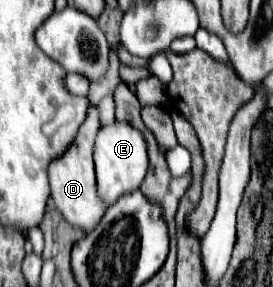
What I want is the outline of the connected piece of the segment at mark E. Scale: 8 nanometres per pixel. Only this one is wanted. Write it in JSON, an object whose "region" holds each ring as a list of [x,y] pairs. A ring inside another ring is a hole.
{"region":[[[111,123],[105,125],[95,141],[95,171],[97,171],[97,191],[107,205],[113,205],[121,195],[133,193],[139,189],[149,167],[147,141],[139,129],[133,129],[129,123]]]}

